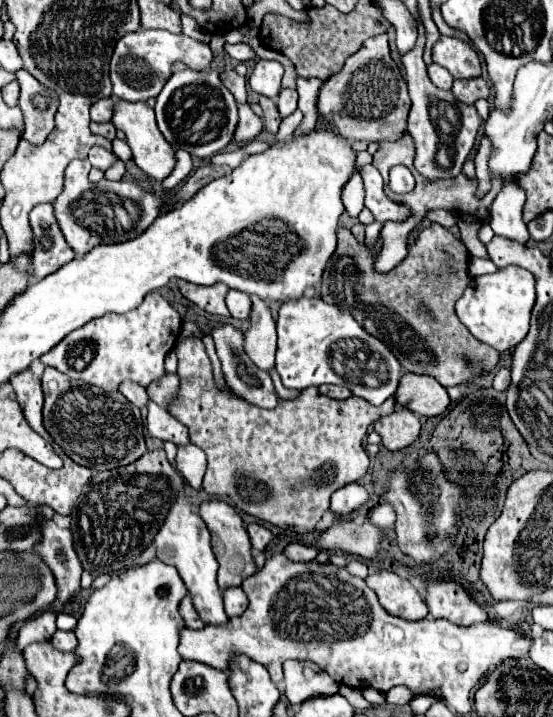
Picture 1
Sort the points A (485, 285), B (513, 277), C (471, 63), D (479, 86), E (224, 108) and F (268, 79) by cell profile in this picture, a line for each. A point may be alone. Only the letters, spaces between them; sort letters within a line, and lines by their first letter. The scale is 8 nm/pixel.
A B
C
D
E
F

